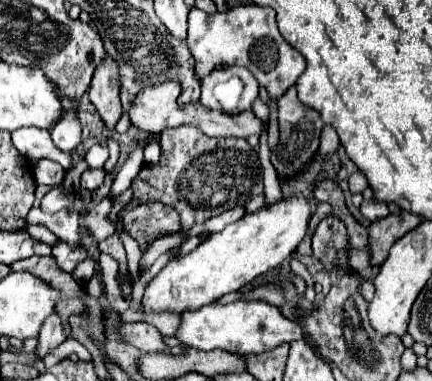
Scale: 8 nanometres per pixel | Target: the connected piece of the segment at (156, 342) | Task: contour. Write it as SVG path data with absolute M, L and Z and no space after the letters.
M138 321L138 323L124 323L120 327L120 333L122 333L122 339L146 353L166 353L168 351L168 345L164 343L164 337L162 333L146 323L146 321Z

